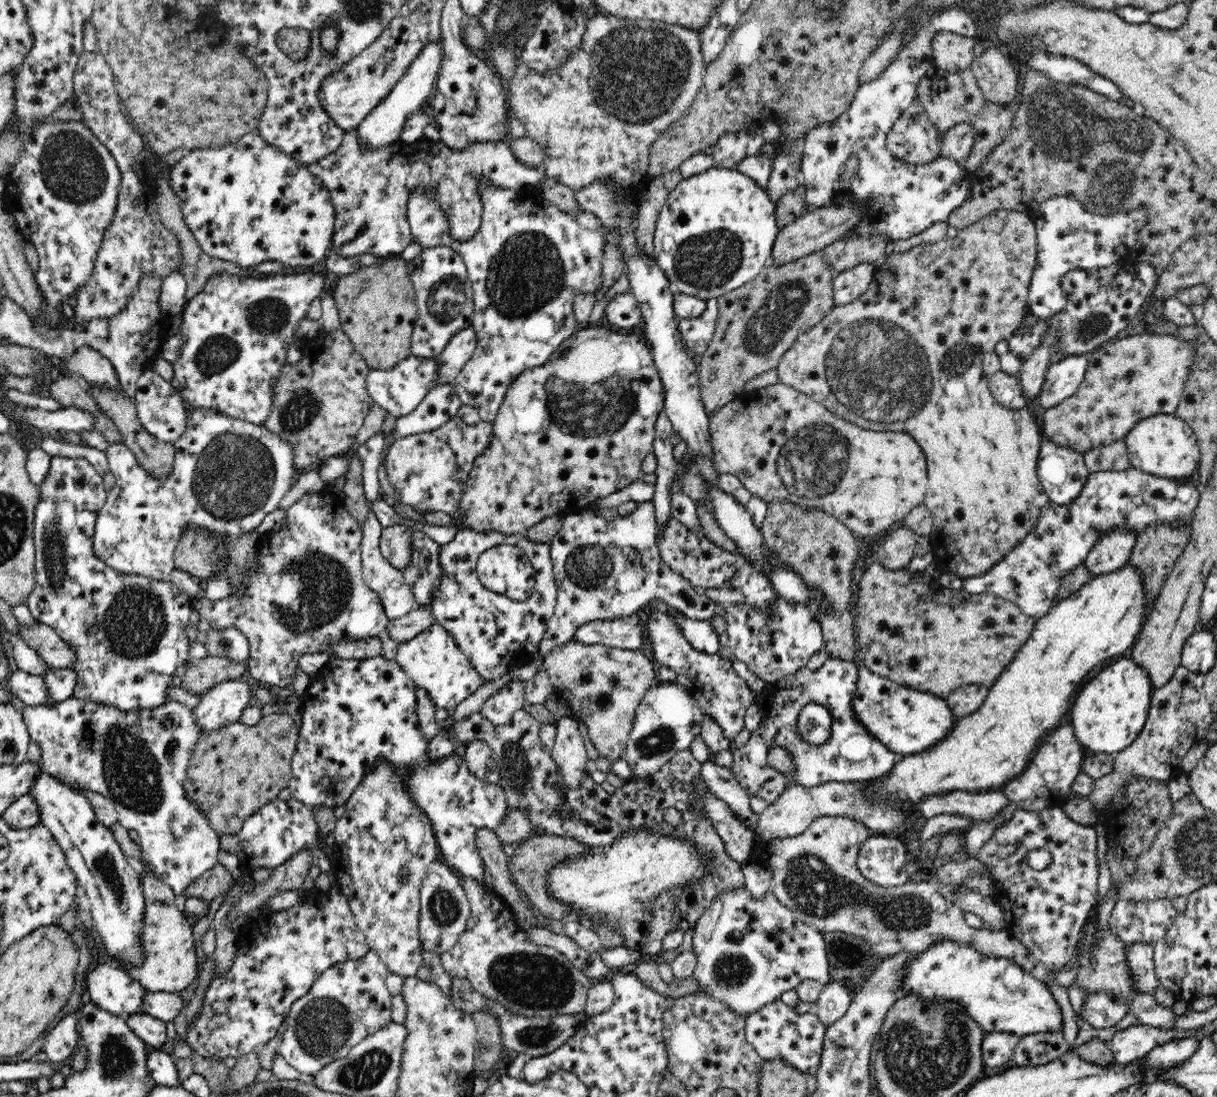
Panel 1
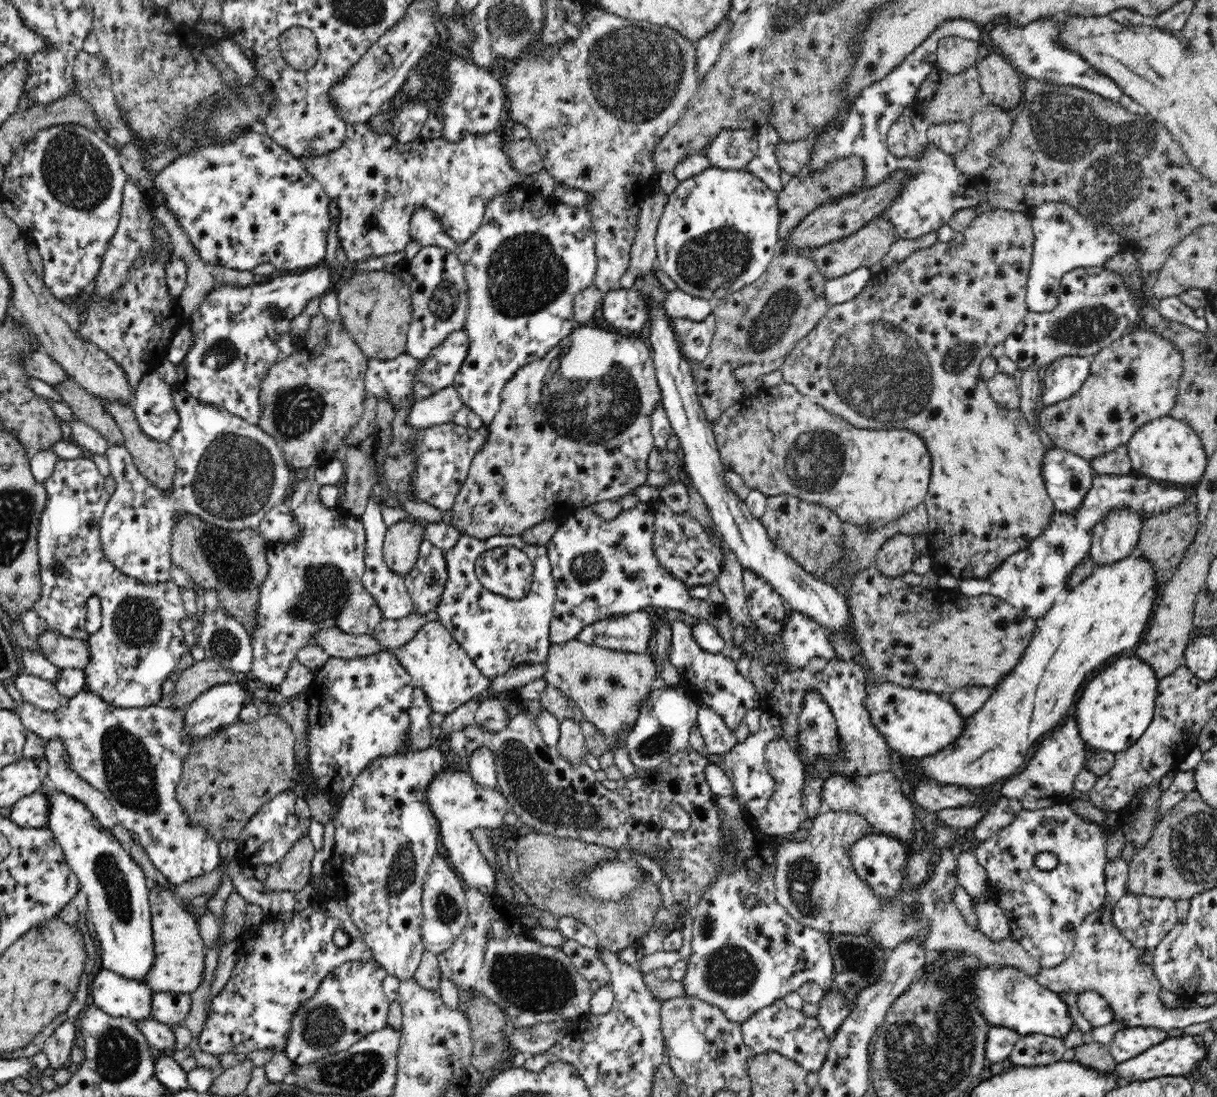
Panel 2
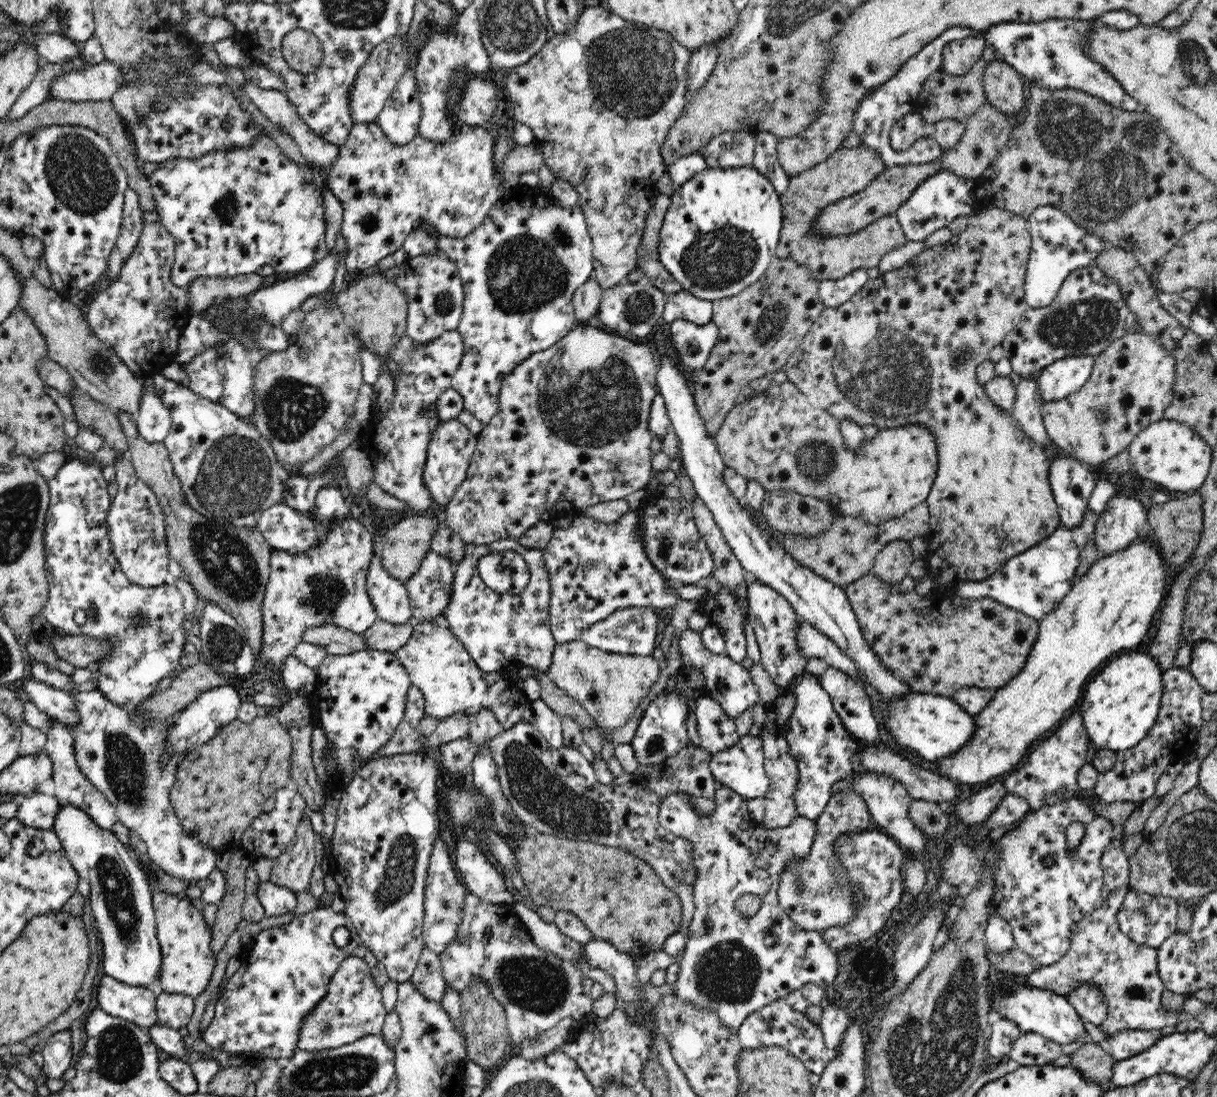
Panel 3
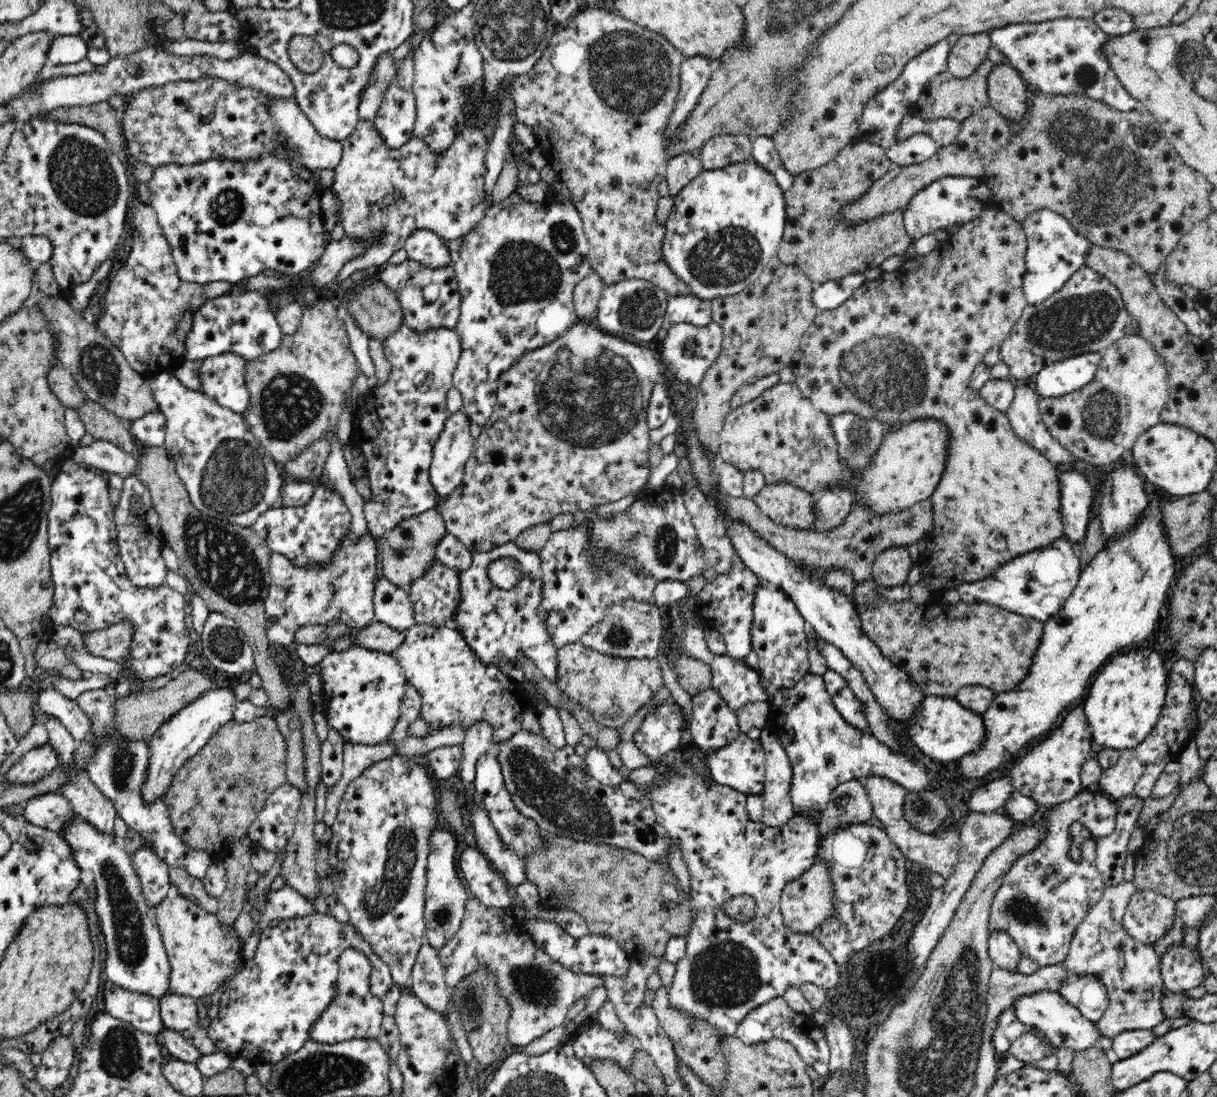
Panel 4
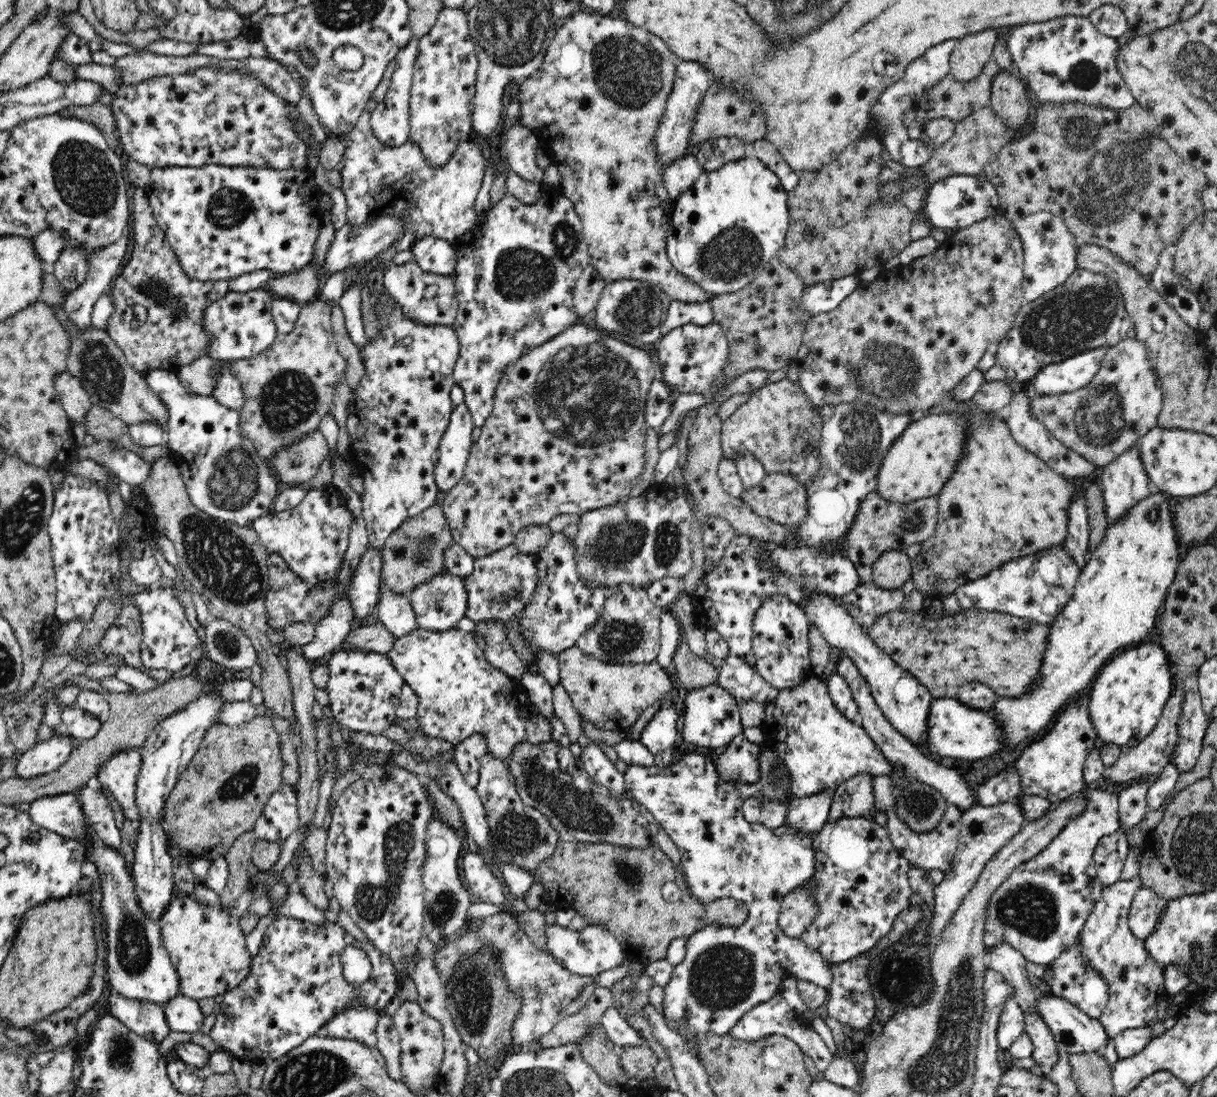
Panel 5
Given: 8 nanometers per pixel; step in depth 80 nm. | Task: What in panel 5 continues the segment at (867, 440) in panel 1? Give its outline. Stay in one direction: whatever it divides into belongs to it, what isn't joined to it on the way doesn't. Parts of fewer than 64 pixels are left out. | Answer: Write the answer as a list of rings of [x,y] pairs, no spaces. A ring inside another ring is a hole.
[[[782,379],[763,388],[760,387],[751,396],[751,399],[738,407],[727,420],[724,420],[721,428],[722,453],[724,453],[724,458],[732,459],[734,462],[744,455],[754,455],[754,459],[762,464],[766,474],[792,475],[800,481],[802,487],[807,488],[809,482],[819,473],[823,465],[819,449],[823,435],[822,425],[820,409],[812,406],[799,383]],[[959,414],[917,416],[884,452],[874,493],[888,503],[908,504],[915,500],[936,497],[950,478],[958,456],[962,456],[964,428],[967,418]]]

